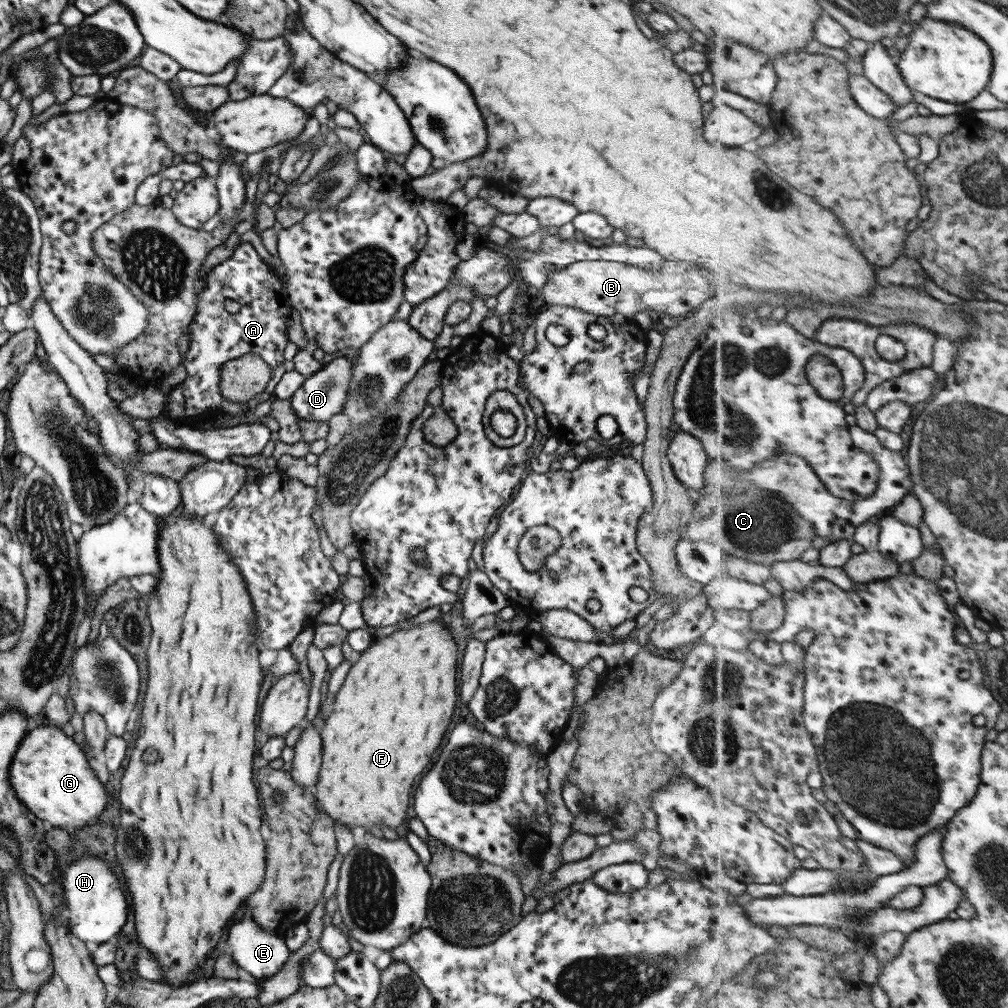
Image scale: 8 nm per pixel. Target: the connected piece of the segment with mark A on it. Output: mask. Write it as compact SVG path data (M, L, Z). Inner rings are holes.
M242 242L237 245L233 253L227 260L218 263L212 268L205 280L205 290L196 292L196 312L188 325L191 332L188 350L183 355L182 364L185 368L185 378L181 383L174 386L168 392L168 404L164 407L161 415L171 419L175 425L189 425L196 423L210 422L211 411L215 409L219 413L225 414L247 414L251 412L256 405L265 402L269 397L273 396L273 388L277 384L281 375L285 372L283 369L283 348L285 348L288 339L286 336L285 322L289 318L292 311L290 302L288 301L288 293L281 286L280 280L275 276L273 268L267 263L263 262L253 246L248 242ZM225 300L231 300L239 304L239 311L231 314L225 311L223 303ZM253 352L259 355L259 358L271 368L271 376L265 389L251 398L246 403L232 404L225 398L222 398L219 393L219 372L221 366L229 360L241 357L243 354Z

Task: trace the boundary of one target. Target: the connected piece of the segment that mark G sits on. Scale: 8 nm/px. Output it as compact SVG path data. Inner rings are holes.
M39 725L25 731L9 764L7 779L28 813L69 832L90 825L89 820L96 821L106 803L107 792L89 768L83 752L57 726Z

